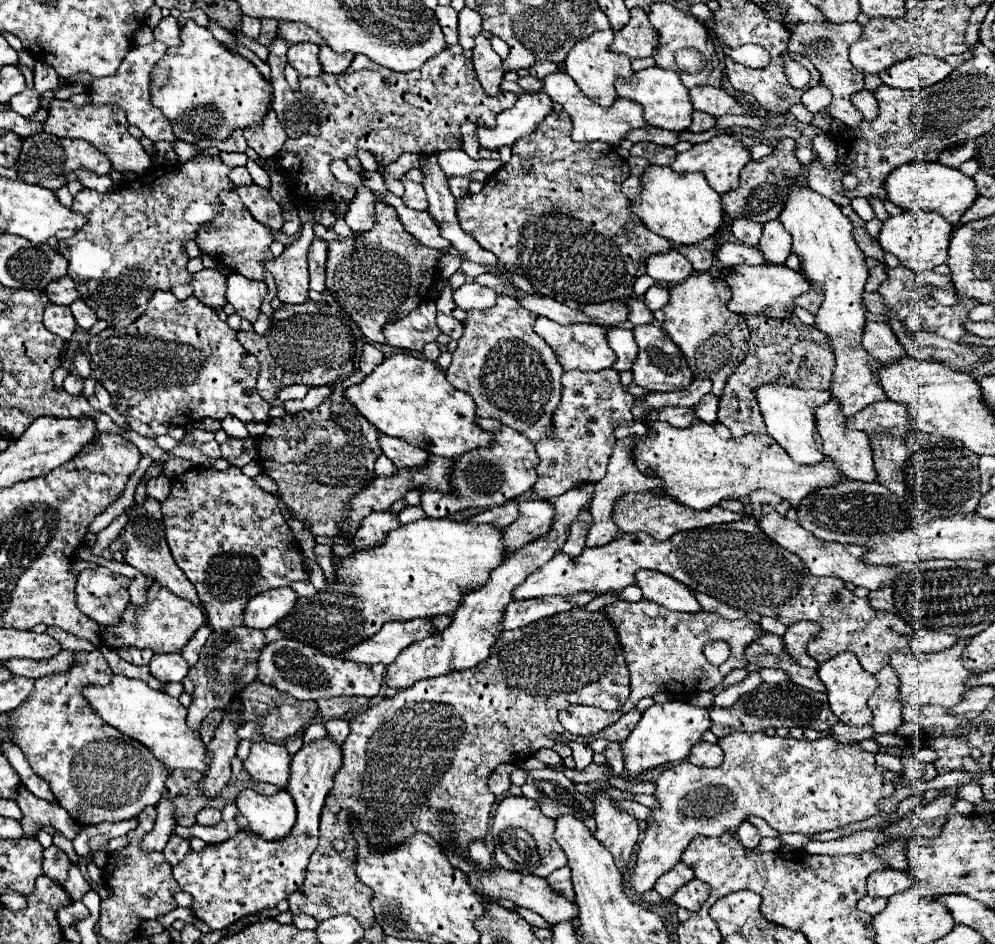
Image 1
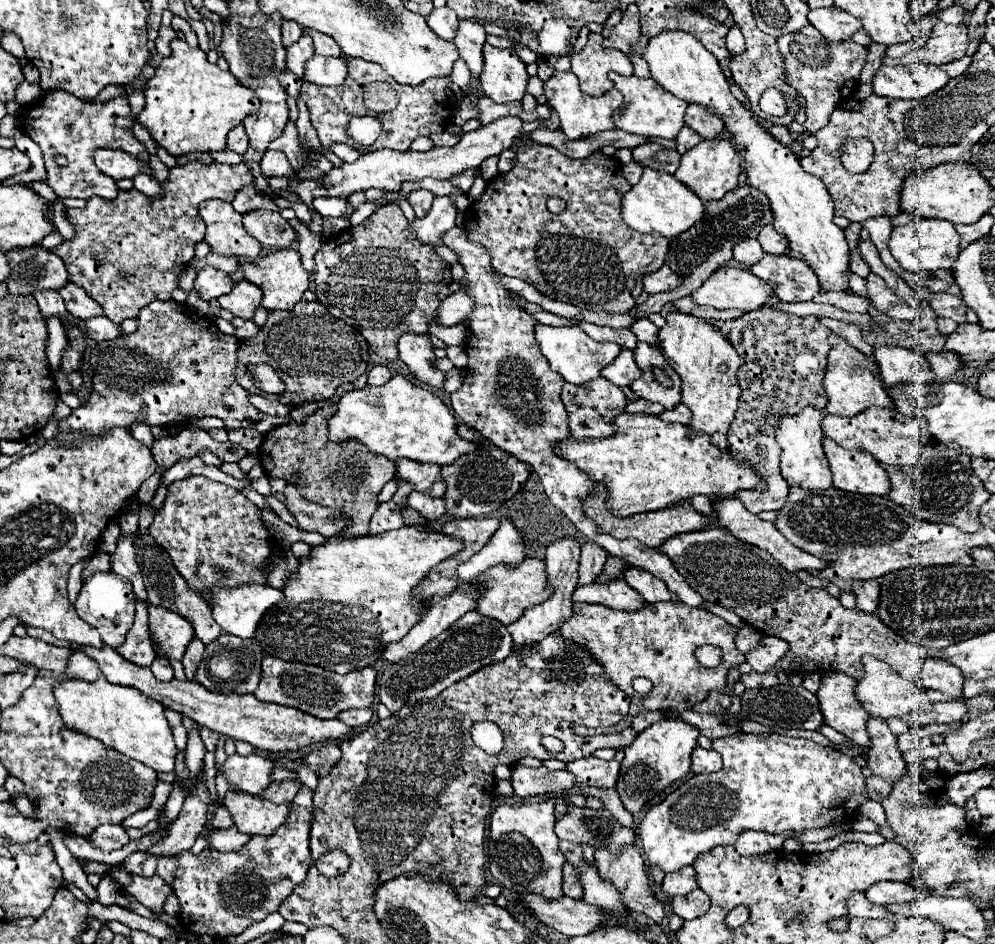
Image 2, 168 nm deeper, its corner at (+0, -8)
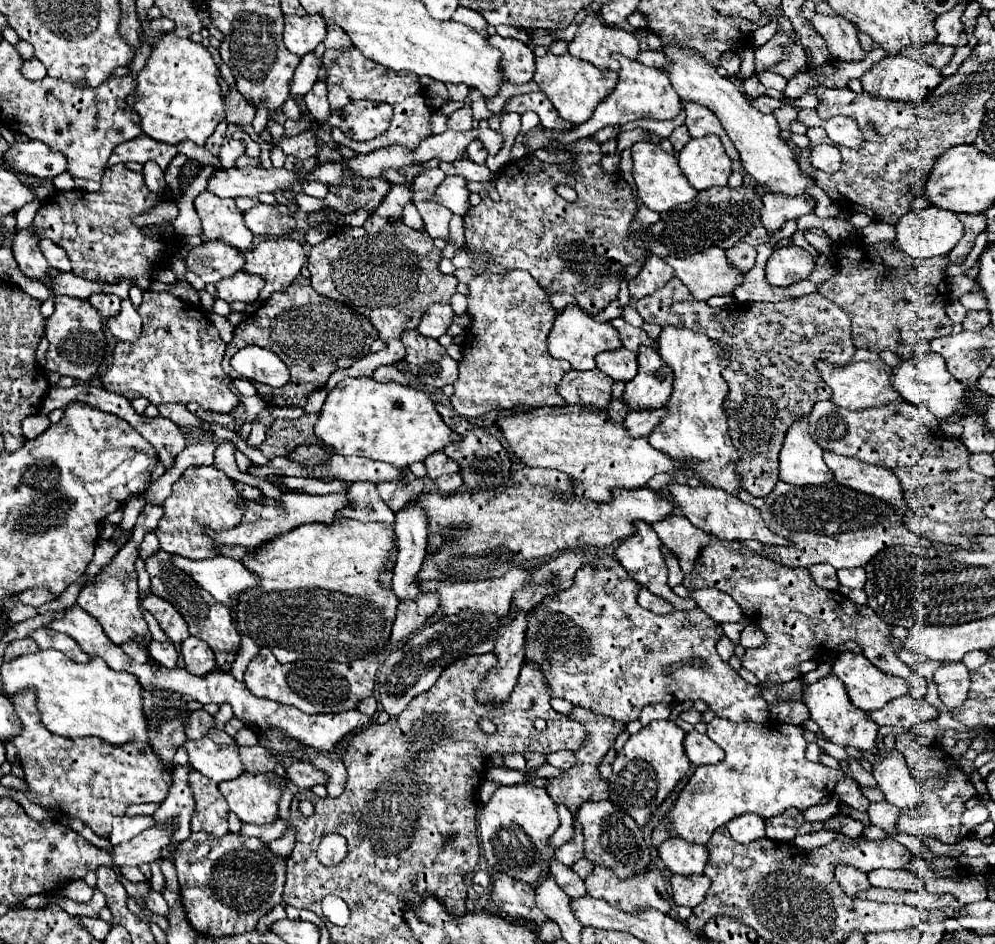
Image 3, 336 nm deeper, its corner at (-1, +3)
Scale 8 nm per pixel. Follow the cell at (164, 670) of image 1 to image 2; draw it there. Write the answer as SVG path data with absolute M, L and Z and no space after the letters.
M155 658L155 662L151 664L151 672L153 672L155 678L161 680L161 682L173 680L173 666L171 666L169 660L165 660L165 658Z

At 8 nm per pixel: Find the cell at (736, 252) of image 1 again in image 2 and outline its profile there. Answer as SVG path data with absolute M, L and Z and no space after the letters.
M765 254L757 264L749 266L749 272L777 284L775 296L781 302L809 302L819 292L815 272L803 260L785 254Z

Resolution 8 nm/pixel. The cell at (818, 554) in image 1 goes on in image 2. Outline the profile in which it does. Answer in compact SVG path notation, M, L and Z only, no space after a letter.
M737 498L717 500L717 502L715 502L715 510L719 512L719 514L717 514L717 516L719 516L719 524L721 524L727 532L731 532L735 538L739 538L739 540L743 540L743 542L747 542L747 544L753 544L753 546L757 546L757 548L767 550L767 552L769 552L783 568L787 568L789 572L797 574L797 572L811 572L811 570L821 570L821 568L825 568L825 560L817 558L817 556L813 556L813 554L801 552L799 548L795 548L793 544L789 544L789 540L785 540L785 536L781 536L781 532L777 532L775 524L765 522L765 520L761 520L757 514L749 512L749 510L741 504L741 500L737 500Z

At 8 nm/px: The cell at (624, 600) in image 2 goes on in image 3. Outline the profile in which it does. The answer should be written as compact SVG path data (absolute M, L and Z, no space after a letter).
M642 587L640 593L638 593L638 603L640 603L644 609L650 609L652 613L658 613L658 615L666 615L666 613L674 611L674 607L672 607L666 599L662 599L662 597L658 597L658 595L652 595L652 593L646 591L644 587Z

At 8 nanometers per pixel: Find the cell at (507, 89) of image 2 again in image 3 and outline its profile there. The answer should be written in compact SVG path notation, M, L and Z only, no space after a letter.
M500 35L488 37L488 43L502 51L502 69L510 83L524 85L534 75L534 53L532 49L518 39L504 39Z

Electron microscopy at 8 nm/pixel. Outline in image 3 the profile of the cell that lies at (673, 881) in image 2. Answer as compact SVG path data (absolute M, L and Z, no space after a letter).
M680 837L666 839L658 847L658 855L664 865L678 875L702 875L708 861L708 849L704 845L694 845L690 841L682 841Z

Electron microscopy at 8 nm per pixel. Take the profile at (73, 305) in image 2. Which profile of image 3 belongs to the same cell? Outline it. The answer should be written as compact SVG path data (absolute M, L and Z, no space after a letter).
M96 293L92 297L88 297L90 303L98 309L98 313L104 317L104 319L110 319L110 317L116 317L120 313L120 297L116 295L106 295L106 293Z

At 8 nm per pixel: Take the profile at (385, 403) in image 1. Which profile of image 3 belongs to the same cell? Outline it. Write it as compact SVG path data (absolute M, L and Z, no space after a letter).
M346 377L342 379L326 397L326 403L320 411L320 419L314 427L316 437L326 445L332 447L336 455L360 455L374 461L384 461L396 467L408 467L416 461L424 461L428 455L444 449L446 445L460 439L458 433L454 433L442 417L434 409L434 401L412 387L404 387L398 383L378 383L372 381L372 377Z

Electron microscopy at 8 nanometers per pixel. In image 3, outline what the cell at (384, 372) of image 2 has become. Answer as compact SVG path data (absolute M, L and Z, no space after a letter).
M384 365L384 367L378 367L372 375L374 381L380 381L380 383L388 383L388 381L394 381L394 383L400 383L400 385L408 385L408 379L394 367L394 365Z

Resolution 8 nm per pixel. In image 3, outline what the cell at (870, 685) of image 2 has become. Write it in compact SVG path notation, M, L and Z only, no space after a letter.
M844 651L840 653L832 667L830 667L830 675L836 675L844 687L846 687L846 693L850 697L850 701L864 713L870 713L874 709L880 709L882 705L886 705L888 701L892 701L894 697L902 697L906 695L908 691L908 685L906 681L898 679L898 677L892 677L892 675L884 675L880 669L876 669L864 655L856 655L852 651Z

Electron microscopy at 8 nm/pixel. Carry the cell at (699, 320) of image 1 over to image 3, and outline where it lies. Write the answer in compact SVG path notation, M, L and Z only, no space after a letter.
M664 327L658 345L662 361L674 373L674 389L668 403L664 405L668 413L648 435L650 445L666 453L670 459L696 461L686 465L694 475L714 487L722 487L730 495L738 495L740 491L744 491L740 475L736 471L740 453L734 449L728 435L726 413L722 407L728 385L720 373L728 365L728 361L720 359L720 349L712 339L680 327Z

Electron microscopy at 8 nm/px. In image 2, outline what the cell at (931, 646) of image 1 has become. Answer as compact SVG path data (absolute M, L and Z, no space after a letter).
M931 656L925 658L923 670L921 670L921 682L925 688L945 692L951 698L963 696L961 690L963 690L965 678L961 676L959 668L949 666L949 660L933 660Z

